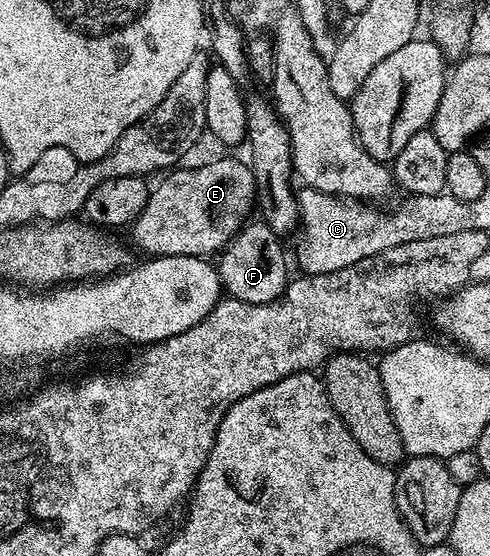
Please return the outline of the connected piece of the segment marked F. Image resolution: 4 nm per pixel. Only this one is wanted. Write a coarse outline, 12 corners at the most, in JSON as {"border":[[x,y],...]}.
{"border":[[248,223],[218,257],[223,292],[277,301],[290,272],[281,238]]}

